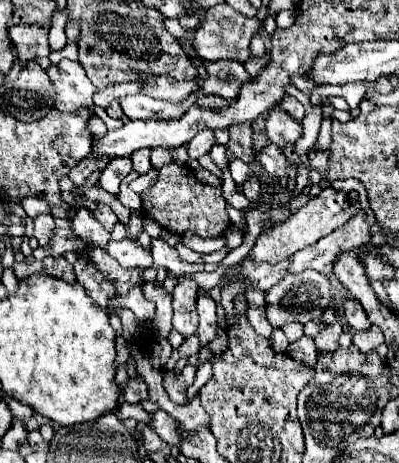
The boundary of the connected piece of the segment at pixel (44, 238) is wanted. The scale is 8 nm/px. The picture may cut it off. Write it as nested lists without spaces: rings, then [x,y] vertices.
[[[50,213],[38,215],[34,219],[34,237],[36,237],[40,247],[48,247],[50,245],[50,237],[52,237],[54,229],[56,229],[56,225],[54,225],[54,217]]]

